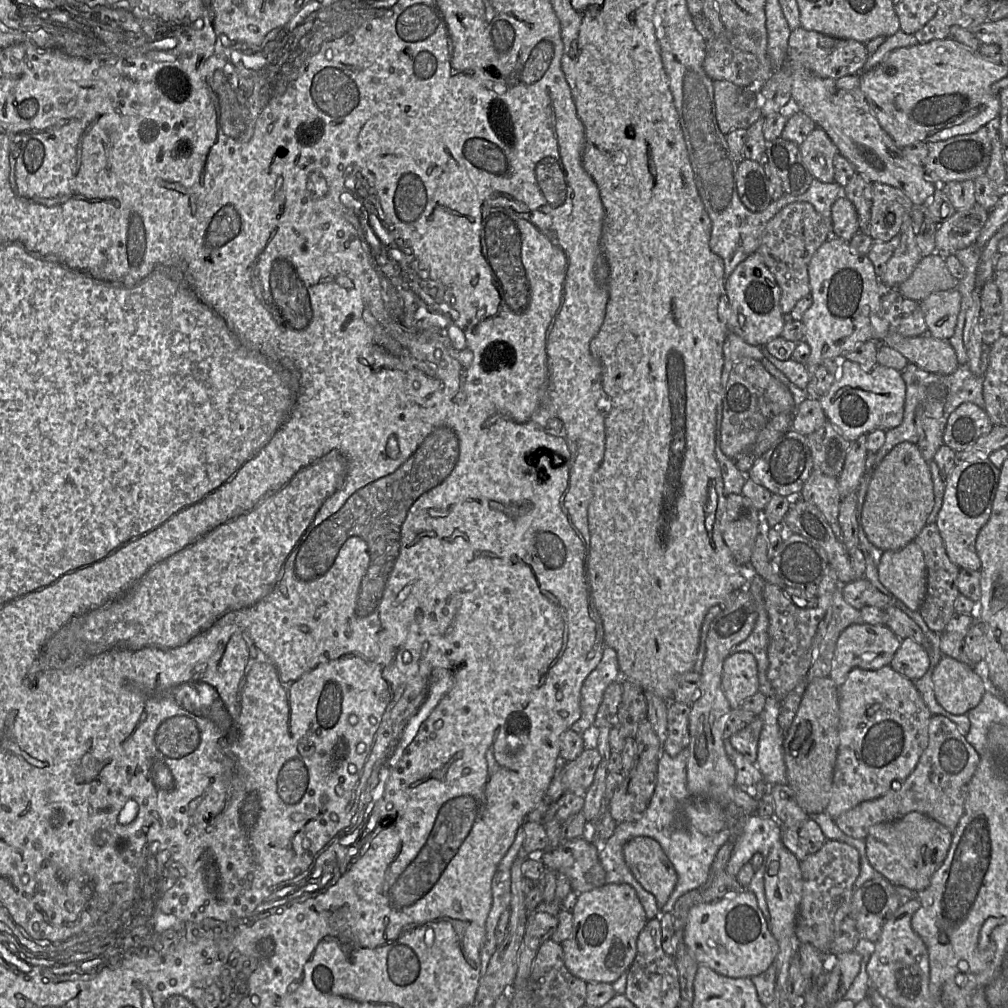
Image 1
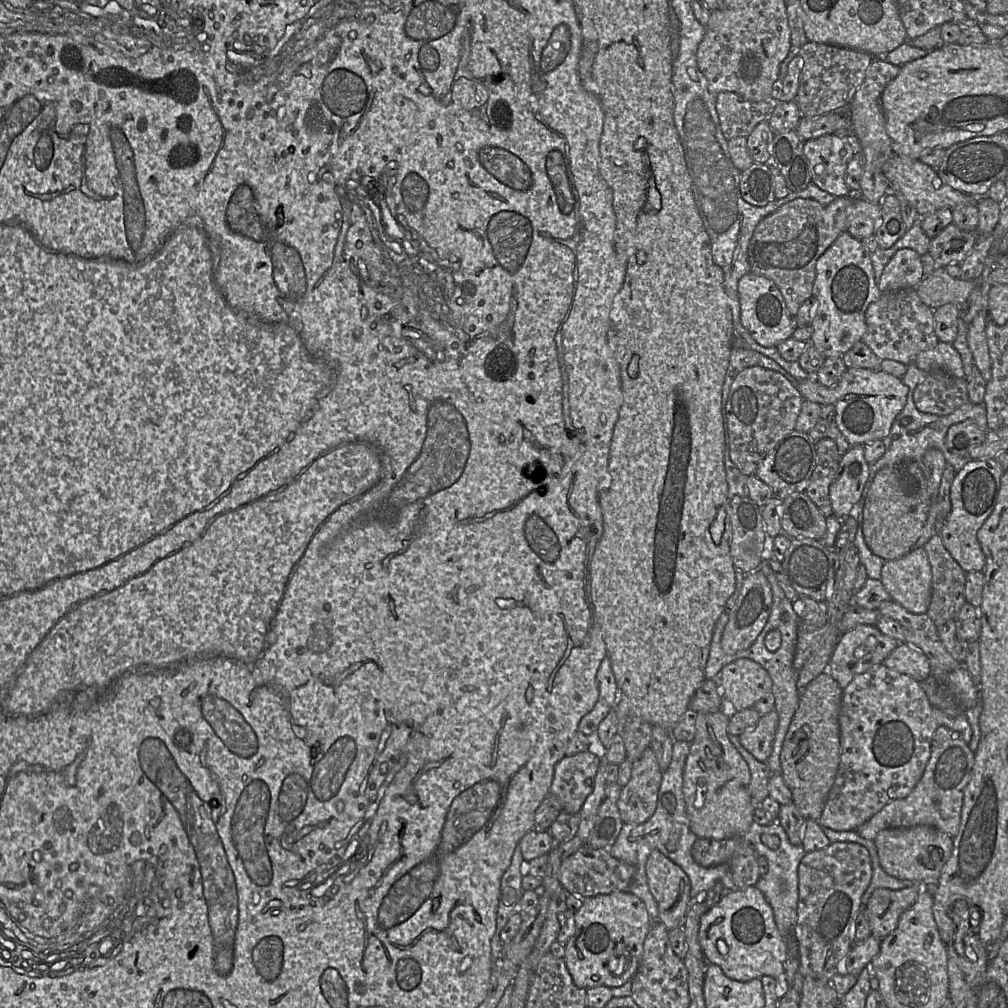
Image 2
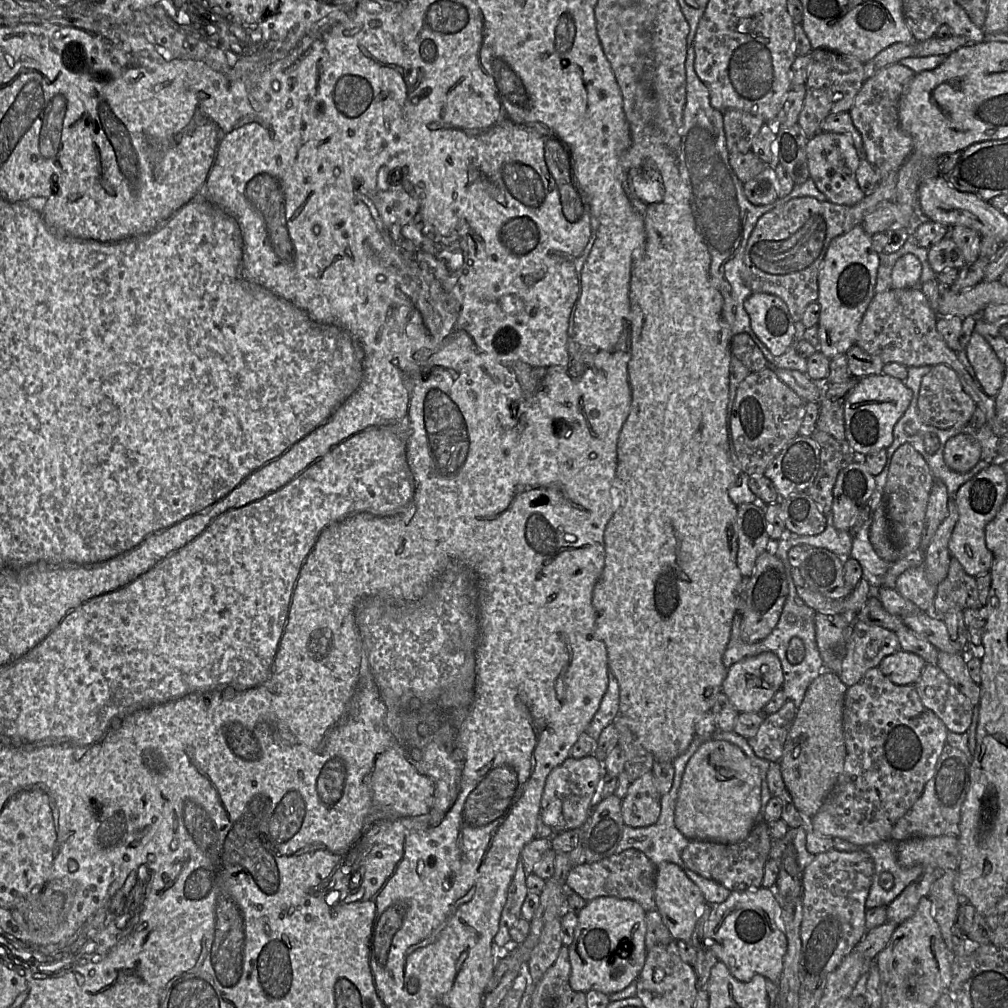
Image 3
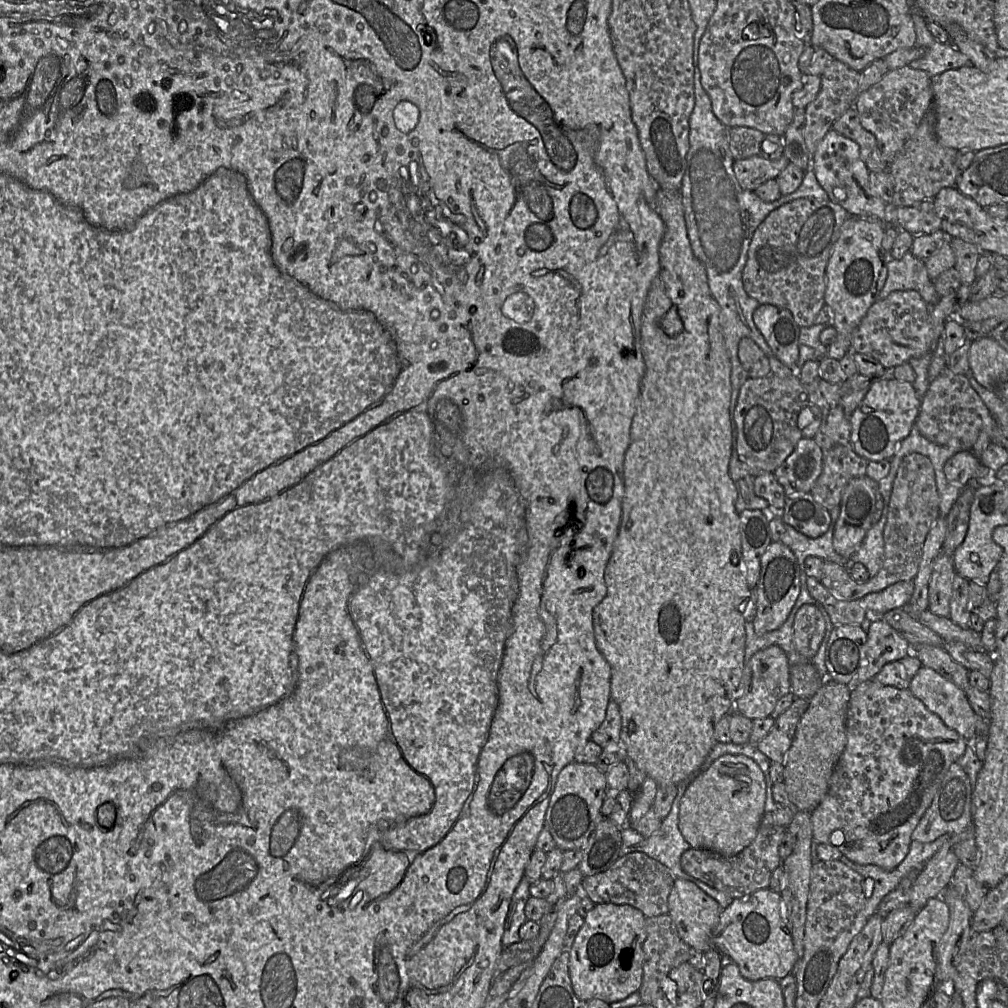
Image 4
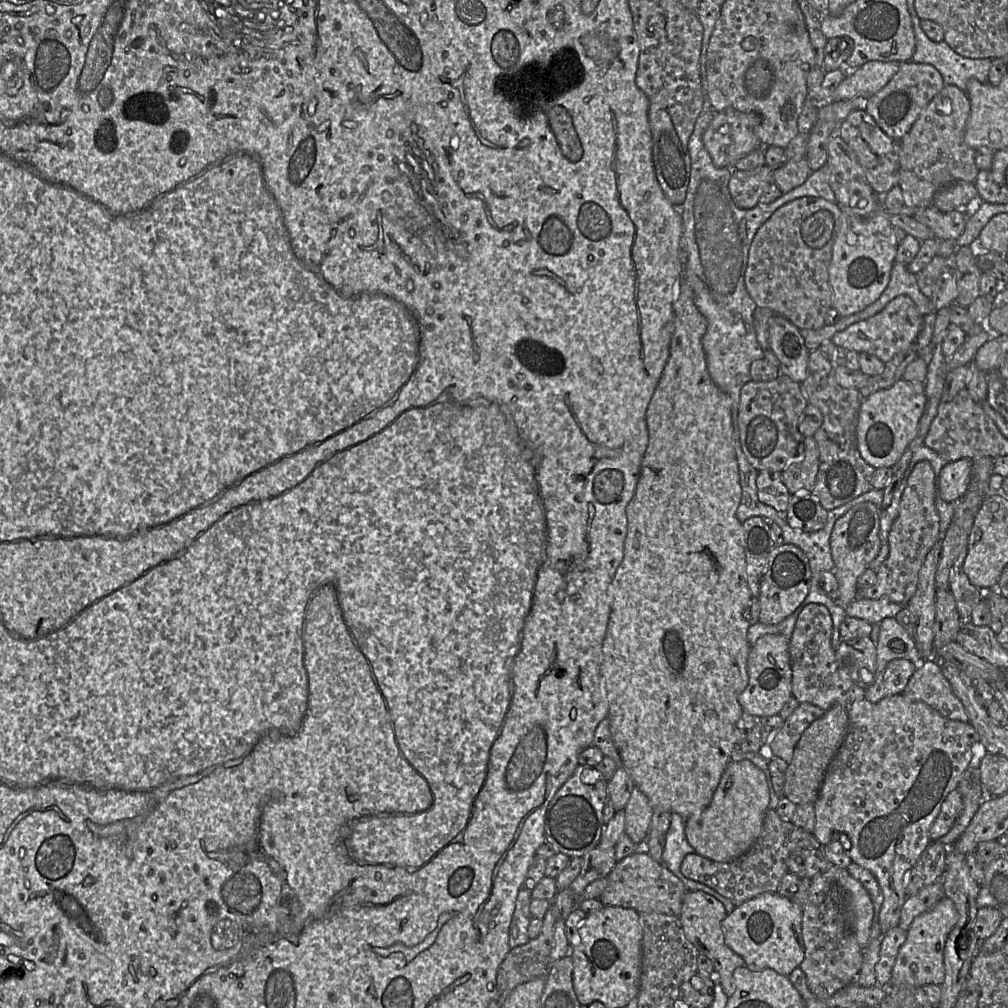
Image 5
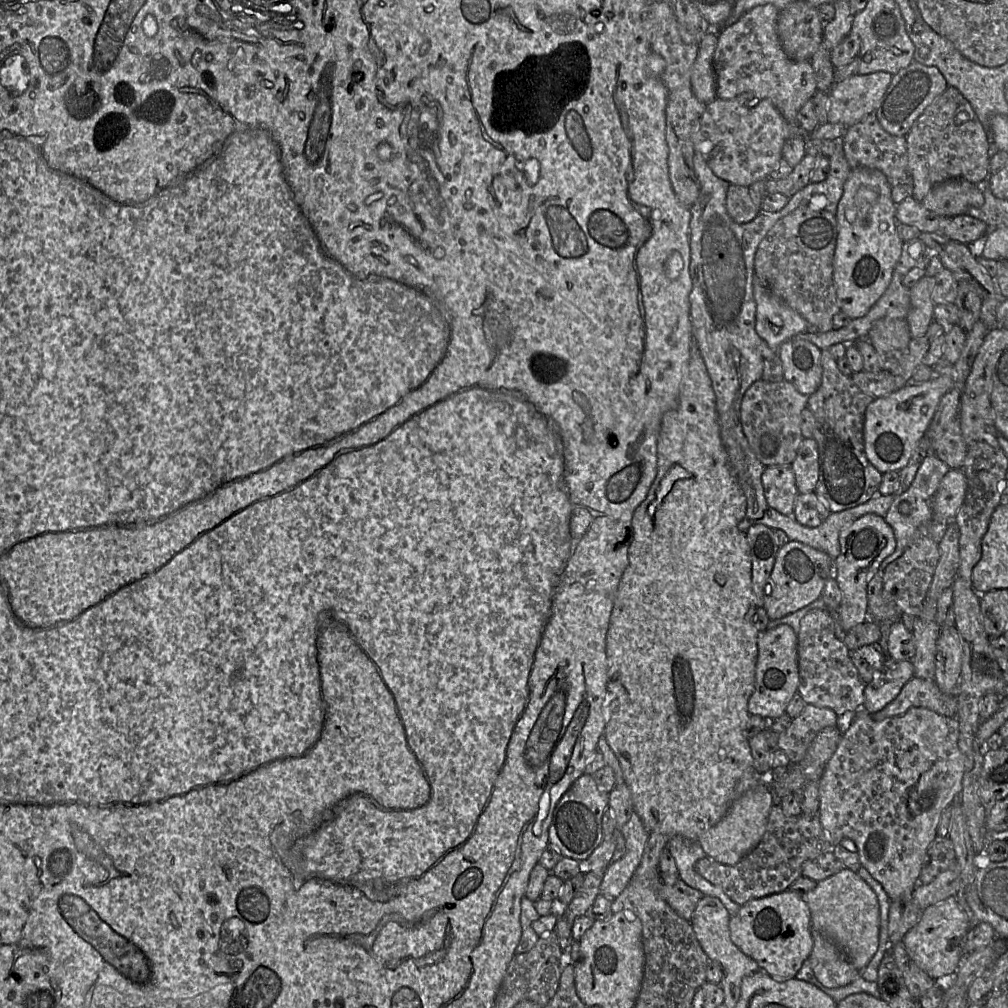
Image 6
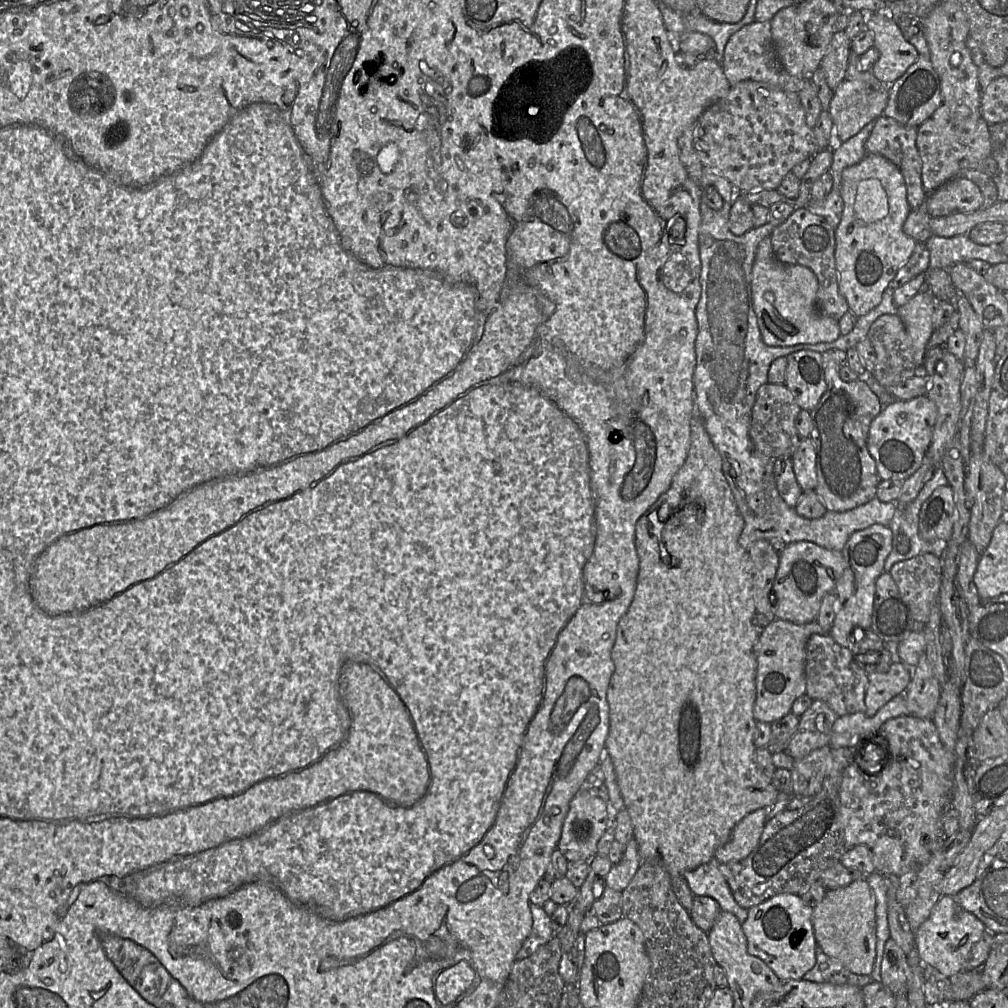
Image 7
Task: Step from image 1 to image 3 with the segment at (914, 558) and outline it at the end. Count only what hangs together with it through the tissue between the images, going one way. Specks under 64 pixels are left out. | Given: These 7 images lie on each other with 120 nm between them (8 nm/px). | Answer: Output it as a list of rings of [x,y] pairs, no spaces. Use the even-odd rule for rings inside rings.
[[[924,565],[901,573],[896,580],[895,590],[921,611],[934,615],[932,610],[937,588],[928,582]]]

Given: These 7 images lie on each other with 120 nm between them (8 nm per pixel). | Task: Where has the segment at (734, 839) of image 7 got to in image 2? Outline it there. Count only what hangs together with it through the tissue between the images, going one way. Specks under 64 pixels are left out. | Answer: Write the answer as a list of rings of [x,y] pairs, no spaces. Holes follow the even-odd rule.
[[[721,709],[714,713],[698,713],[696,719],[696,735],[691,742],[683,775],[683,795],[691,831],[703,839],[724,840],[742,837],[754,822],[753,802],[749,784],[751,774],[748,764],[728,739],[727,727],[732,711]]]

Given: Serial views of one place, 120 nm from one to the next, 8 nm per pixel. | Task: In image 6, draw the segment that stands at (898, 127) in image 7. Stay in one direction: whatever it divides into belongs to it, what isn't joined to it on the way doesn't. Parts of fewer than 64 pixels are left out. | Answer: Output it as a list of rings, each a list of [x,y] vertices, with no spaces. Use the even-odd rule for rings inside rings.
[[[874,114],[866,116],[860,122],[846,128],[842,137],[846,159],[854,168],[870,168],[880,170],[887,177],[891,186],[892,200],[900,203],[912,196],[914,181],[908,165],[907,144],[905,136],[893,136],[886,132]]]

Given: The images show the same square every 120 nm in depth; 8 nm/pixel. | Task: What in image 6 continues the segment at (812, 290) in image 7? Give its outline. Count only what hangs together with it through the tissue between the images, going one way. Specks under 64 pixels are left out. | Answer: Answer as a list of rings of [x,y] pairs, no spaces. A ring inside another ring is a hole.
[[[755,274],[753,292],[756,302],[756,332],[777,353],[784,341],[803,332],[810,332],[808,322],[775,296]]]

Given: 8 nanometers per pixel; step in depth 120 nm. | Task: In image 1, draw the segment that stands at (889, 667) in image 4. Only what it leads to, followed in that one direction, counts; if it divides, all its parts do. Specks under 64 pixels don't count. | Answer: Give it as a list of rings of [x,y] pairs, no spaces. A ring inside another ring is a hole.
[[[912,638],[901,640],[890,666],[909,680],[916,681],[929,669],[930,657],[927,650]]]

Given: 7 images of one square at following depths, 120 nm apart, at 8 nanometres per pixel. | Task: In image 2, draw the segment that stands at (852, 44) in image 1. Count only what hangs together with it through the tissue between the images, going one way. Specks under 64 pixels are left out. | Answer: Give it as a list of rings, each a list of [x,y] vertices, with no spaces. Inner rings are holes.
[[[810,41],[798,50],[798,55],[802,59],[802,69],[796,102],[802,117],[819,117],[849,109],[873,59],[862,51]]]

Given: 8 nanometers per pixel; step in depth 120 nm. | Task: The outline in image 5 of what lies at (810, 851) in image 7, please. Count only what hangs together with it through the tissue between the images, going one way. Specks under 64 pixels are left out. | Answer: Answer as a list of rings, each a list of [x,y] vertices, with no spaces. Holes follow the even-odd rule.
[[[768,809],[759,838],[744,855],[732,862],[720,863],[691,853],[685,856],[680,869],[685,877],[714,889],[737,907],[760,894],[778,893],[782,878],[789,872],[786,860],[794,851],[820,848],[813,833],[783,821],[776,810]]]

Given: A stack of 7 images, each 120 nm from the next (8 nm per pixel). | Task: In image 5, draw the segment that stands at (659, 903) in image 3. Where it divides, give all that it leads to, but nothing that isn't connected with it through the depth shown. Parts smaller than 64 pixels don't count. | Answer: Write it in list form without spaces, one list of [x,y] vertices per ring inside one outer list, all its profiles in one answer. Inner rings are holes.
[[[687,891],[678,918],[685,937],[713,963],[715,972],[710,977],[715,984],[721,983],[724,994],[729,998],[735,992],[733,973],[737,968],[745,966],[745,961],[725,943],[722,922],[727,915],[724,905],[714,896],[703,891]]]

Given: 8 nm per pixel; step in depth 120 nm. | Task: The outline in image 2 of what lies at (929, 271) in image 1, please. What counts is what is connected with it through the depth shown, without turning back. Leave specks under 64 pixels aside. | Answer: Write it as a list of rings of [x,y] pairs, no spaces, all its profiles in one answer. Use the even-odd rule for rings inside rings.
[[[936,267],[931,275],[924,277],[915,287],[921,301],[932,310],[945,304],[962,306],[977,281],[951,277],[945,267]]]

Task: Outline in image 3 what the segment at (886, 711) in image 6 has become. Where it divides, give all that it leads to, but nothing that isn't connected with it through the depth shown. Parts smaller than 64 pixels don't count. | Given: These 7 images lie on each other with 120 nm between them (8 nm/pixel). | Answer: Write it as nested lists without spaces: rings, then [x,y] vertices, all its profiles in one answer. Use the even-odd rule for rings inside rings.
[[[927,664],[914,686],[922,704],[935,713],[948,731],[968,732],[973,706],[939,667]]]

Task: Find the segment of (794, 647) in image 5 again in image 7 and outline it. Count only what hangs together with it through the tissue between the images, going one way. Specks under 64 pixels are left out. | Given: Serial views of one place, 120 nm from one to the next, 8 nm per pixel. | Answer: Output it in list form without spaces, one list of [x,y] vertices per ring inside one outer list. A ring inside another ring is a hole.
[[[830,633],[813,634],[809,637],[805,675],[806,695],[812,700],[825,702],[839,717],[866,711],[868,675],[855,661],[852,652],[839,645]]]

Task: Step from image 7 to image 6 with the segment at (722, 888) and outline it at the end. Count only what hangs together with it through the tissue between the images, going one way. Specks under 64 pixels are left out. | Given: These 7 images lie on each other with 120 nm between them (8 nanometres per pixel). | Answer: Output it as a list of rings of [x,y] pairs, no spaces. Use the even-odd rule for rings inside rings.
[[[675,835],[669,838],[666,848],[675,860],[682,881],[707,896],[718,898],[729,912],[730,917],[739,912],[741,907],[739,904],[732,901],[721,888],[711,884],[695,871],[696,862],[706,857],[698,841]]]

